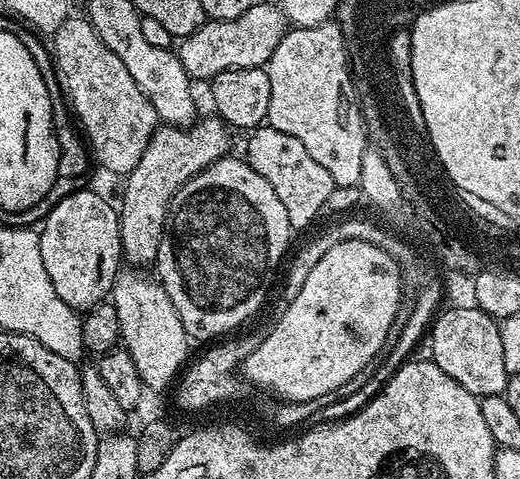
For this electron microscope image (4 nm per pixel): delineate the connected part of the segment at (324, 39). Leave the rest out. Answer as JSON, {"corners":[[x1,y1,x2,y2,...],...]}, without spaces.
{"corners":[[328,21,312,27,295,27,288,30,273,49,273,57,265,66,269,73,269,113,266,122,289,137,297,137,309,154,328,169,336,187,353,187,361,177,361,161,366,145,366,133,362,119,355,119,355,107,351,107,351,87,347,87,347,70,344,70,342,29,338,22]]}

